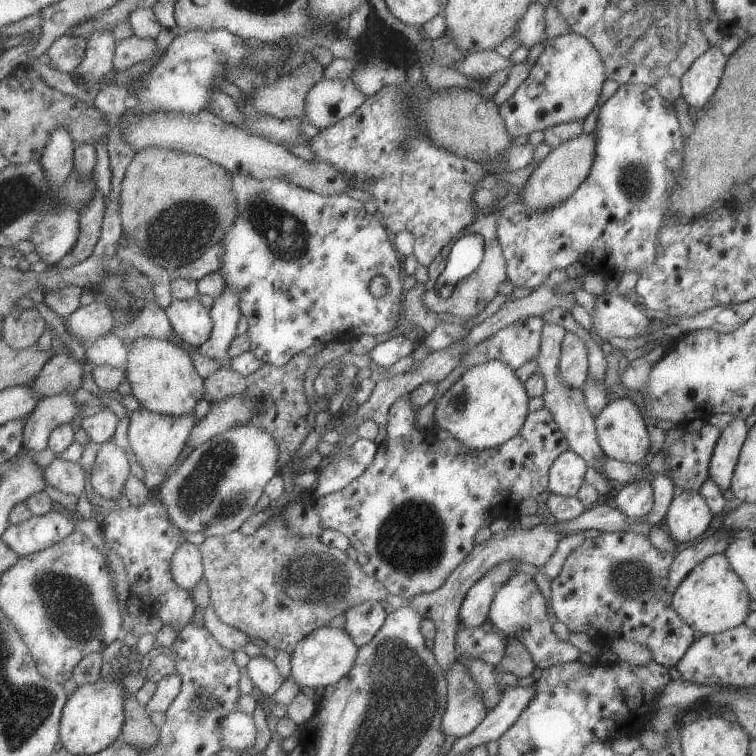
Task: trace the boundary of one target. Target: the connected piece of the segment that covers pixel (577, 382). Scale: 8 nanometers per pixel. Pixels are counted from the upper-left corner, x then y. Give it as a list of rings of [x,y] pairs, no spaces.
[[[566,331],[562,344],[562,360],[559,370],[570,387],[581,388],[585,384],[588,360],[584,340],[573,332]]]

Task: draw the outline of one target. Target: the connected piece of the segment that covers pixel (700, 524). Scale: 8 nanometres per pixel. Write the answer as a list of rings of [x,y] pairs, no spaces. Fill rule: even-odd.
[[[682,491],[671,499],[662,528],[675,545],[685,544],[707,530],[712,515],[705,499],[698,492]]]

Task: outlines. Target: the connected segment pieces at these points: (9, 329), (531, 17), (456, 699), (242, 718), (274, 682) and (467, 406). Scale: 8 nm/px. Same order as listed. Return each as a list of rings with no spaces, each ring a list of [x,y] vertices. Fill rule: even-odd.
[[[19,307],[8,318],[4,318],[2,339],[15,350],[30,349],[39,342],[39,338],[43,336],[43,332],[47,330],[47,327],[47,322],[43,320],[43,316],[35,308],[24,309]]]
[[[533,1],[533,4],[530,6],[530,9],[527,11],[523,20],[518,24],[518,32],[514,35],[519,39],[519,44],[530,49],[543,42],[543,40],[548,39],[548,34],[546,31],[546,8],[538,1]]]
[[[459,657],[453,666],[446,672],[448,681],[450,682],[448,690],[447,712],[442,722],[442,727],[446,735],[453,735],[455,740],[471,734],[481,722],[489,716],[490,706],[485,703],[486,700],[480,691],[479,685],[475,682],[473,675],[466,664]]]
[[[237,711],[222,720],[223,742],[227,749],[245,751],[257,744],[259,728],[249,713]]]
[[[263,655],[250,659],[244,672],[265,696],[272,697],[285,686],[286,678],[279,672],[275,662]]]
[[[486,362],[465,370],[442,394],[436,402],[432,429],[446,430],[473,450],[494,449],[521,432],[530,413],[530,400],[524,382],[507,363]]]

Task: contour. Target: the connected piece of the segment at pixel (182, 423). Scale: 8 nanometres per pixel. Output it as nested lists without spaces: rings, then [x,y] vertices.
[[[141,405],[137,410],[129,414],[127,431],[129,446],[137,456],[139,464],[145,470],[143,480],[153,492],[157,492],[161,484],[163,484],[165,472],[169,468],[175,468],[182,460],[183,455],[181,452],[188,445],[188,438],[197,423],[197,416],[193,413],[166,415],[146,409]]]

